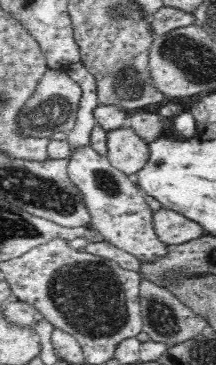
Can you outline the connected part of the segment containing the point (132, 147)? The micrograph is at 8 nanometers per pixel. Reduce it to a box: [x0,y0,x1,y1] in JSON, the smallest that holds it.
[106,126,149,175]

